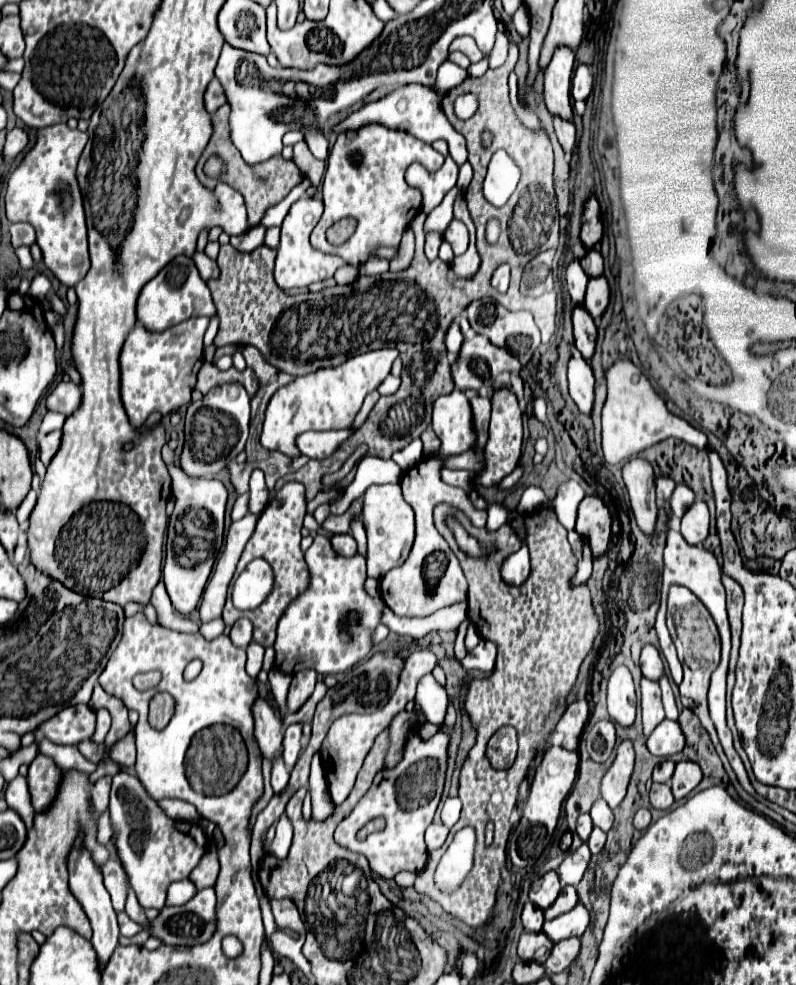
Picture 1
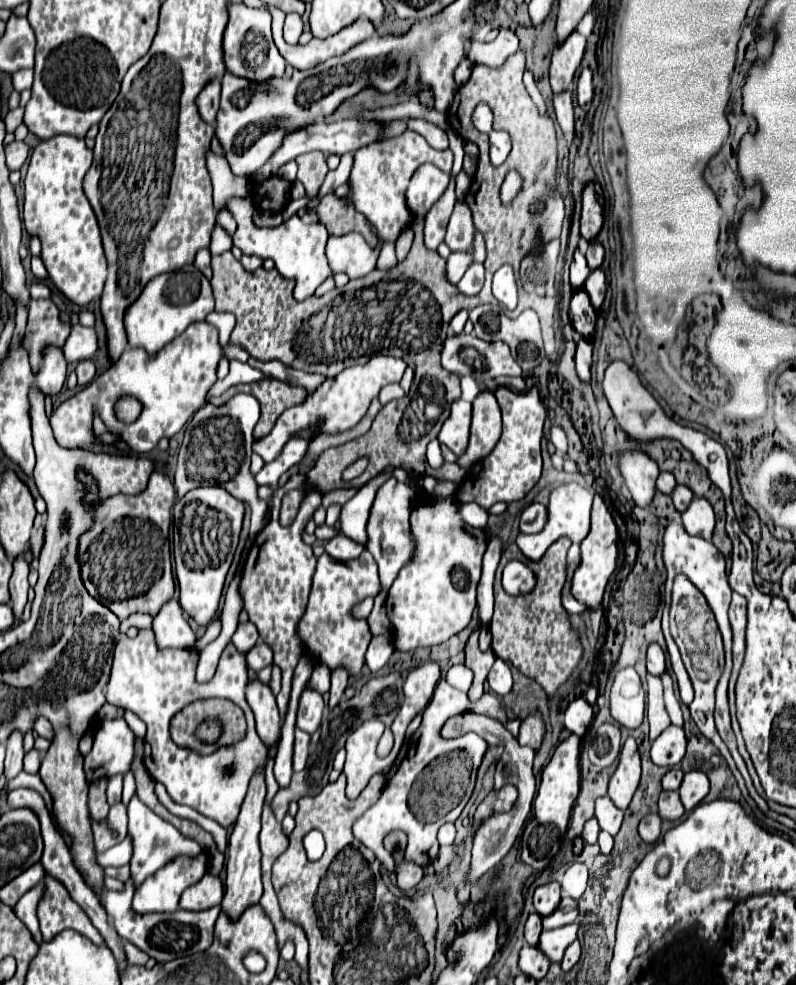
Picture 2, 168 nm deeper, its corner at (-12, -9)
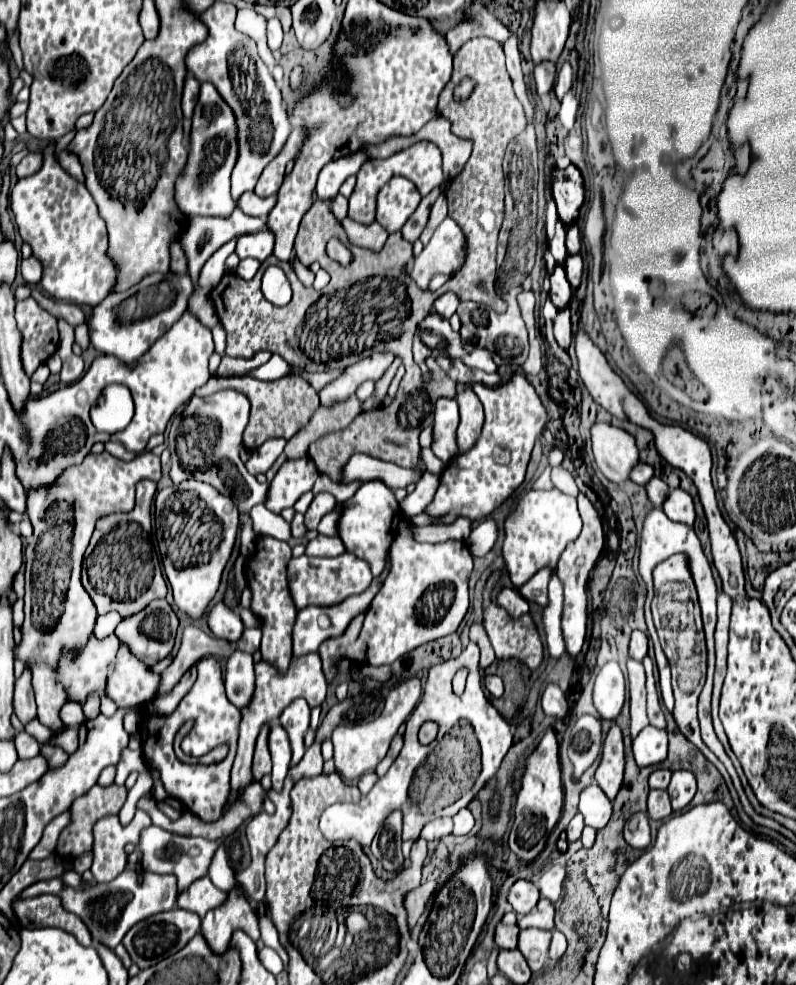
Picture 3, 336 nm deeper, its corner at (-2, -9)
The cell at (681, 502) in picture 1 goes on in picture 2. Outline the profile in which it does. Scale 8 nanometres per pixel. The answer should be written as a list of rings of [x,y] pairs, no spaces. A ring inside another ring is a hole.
[[[676,485],[676,489],[672,491],[672,501],[674,501],[674,507],[682,513],[686,507],[688,507],[688,503],[692,501],[692,497],[694,497],[694,493],[686,487],[686,485]]]

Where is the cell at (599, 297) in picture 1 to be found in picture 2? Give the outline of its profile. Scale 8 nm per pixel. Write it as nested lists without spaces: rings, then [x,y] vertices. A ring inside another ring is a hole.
[[[594,269],[588,275],[588,281],[584,283],[584,291],[590,295],[594,309],[600,309],[600,305],[604,301],[604,291],[606,291],[606,277],[604,277],[602,269]]]

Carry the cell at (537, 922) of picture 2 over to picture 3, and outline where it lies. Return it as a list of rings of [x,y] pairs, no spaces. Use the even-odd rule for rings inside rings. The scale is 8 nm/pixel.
[[[510,911],[504,915],[504,919],[498,923],[496,927],[496,945],[502,947],[502,949],[516,949],[518,945],[518,933],[520,933],[520,927],[516,923],[516,913]]]

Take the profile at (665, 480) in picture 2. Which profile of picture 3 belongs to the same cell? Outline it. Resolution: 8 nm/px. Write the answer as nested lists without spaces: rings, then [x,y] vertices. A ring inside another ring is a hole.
[[[638,463],[634,473],[632,473],[632,481],[638,483],[638,485],[646,485],[652,477],[654,477],[654,469],[650,465],[646,465],[646,463]]]

